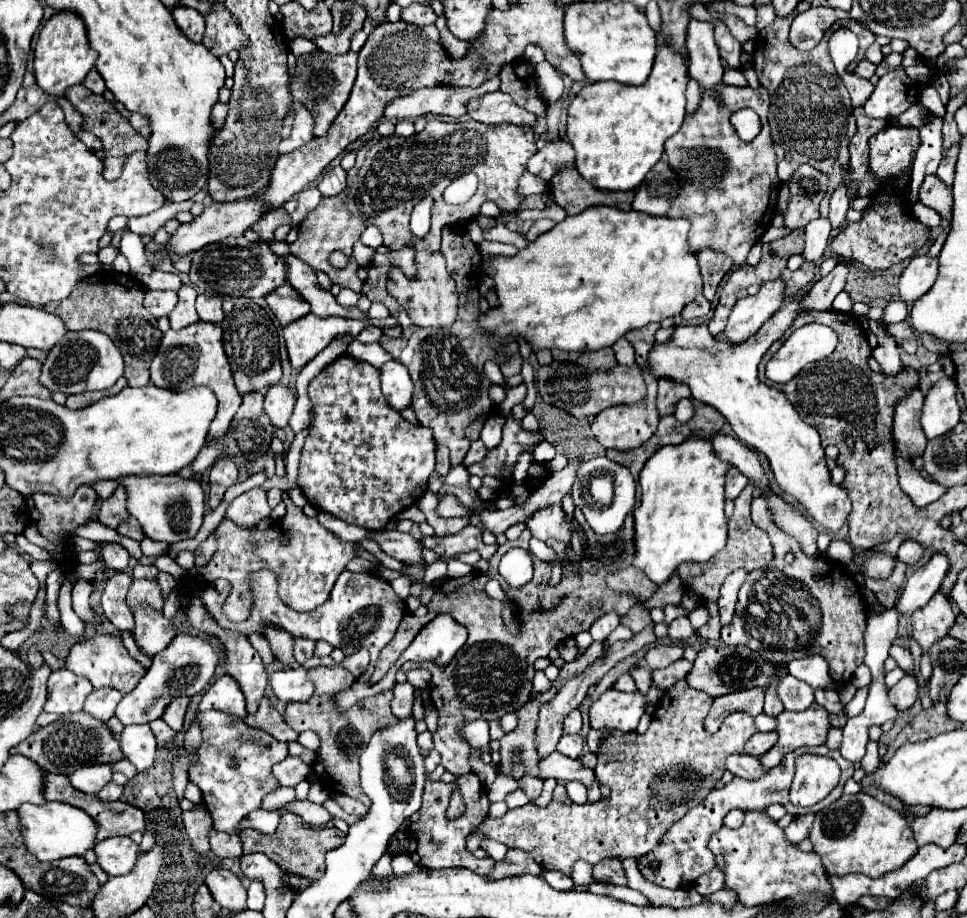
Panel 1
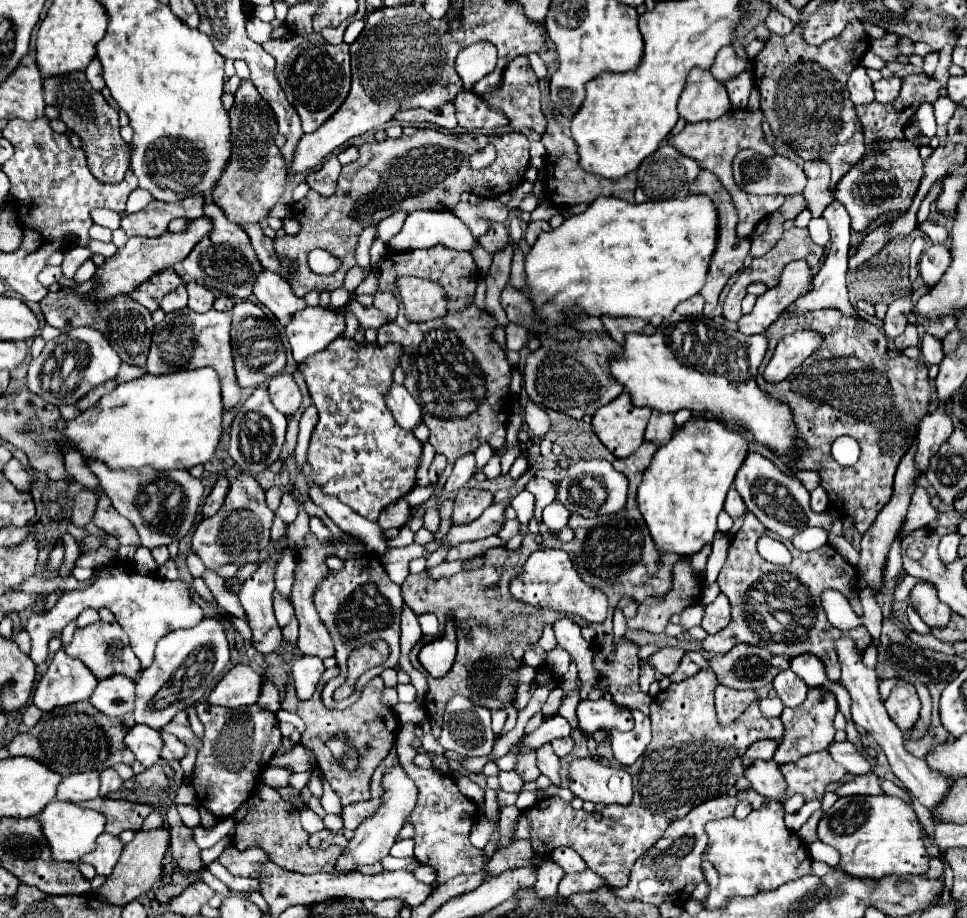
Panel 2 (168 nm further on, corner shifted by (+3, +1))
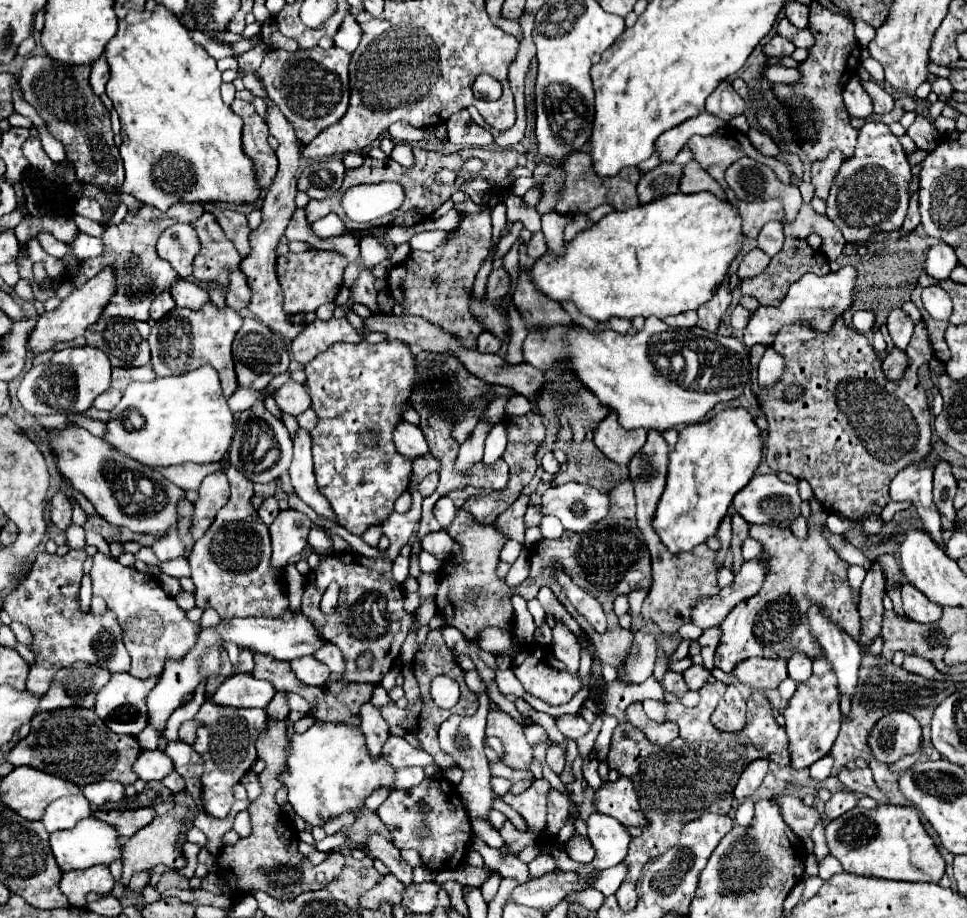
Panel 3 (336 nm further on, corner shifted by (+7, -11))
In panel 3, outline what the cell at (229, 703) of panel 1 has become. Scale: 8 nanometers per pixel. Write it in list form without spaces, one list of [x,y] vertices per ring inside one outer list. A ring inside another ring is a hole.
[[[237,674],[215,690],[211,702],[233,708],[267,708],[275,692],[275,686],[267,680],[257,680],[251,674]]]

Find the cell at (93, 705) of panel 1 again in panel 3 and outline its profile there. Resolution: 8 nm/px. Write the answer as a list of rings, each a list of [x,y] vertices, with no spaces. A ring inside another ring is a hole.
[[[117,672],[111,676],[111,680],[99,690],[95,712],[97,716],[117,734],[137,736],[147,726],[147,704],[145,698],[151,692],[151,686],[155,686],[159,676],[149,676],[147,680],[139,680],[127,672]]]

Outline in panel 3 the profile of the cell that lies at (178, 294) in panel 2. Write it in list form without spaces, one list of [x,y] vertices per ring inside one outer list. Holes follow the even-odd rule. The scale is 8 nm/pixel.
[[[163,292],[163,294],[159,294],[155,300],[153,300],[153,306],[151,306],[151,318],[153,320],[159,320],[161,316],[165,316],[169,310],[173,310],[175,308],[175,302],[173,302],[173,298],[171,298],[171,294],[169,292]]]

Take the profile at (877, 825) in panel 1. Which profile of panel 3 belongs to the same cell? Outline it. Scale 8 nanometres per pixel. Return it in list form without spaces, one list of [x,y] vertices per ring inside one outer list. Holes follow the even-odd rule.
[[[883,804],[873,810],[853,808],[831,820],[825,836],[831,854],[843,864],[843,870],[851,874],[905,882],[939,882],[945,874],[945,860],[923,828],[919,812],[911,806]]]

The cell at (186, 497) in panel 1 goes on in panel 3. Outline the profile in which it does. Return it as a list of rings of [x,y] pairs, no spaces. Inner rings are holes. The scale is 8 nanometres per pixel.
[[[67,426],[65,430],[51,430],[45,436],[49,444],[49,454],[53,456],[57,472],[71,482],[71,486],[81,492],[93,506],[97,516],[107,520],[113,526],[127,526],[133,532],[151,534],[155,540],[163,540],[169,534],[169,528],[177,524],[177,500],[183,496],[183,490],[161,474],[143,464],[135,464],[123,452],[115,452],[107,440],[89,434],[85,428]],[[139,480],[153,482],[153,494],[141,494],[137,488]]]

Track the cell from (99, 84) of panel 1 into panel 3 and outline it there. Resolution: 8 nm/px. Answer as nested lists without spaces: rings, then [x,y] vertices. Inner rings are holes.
[[[101,56],[95,64],[93,64],[93,70],[91,70],[91,88],[97,96],[101,96],[105,92],[105,84],[109,80],[109,64],[105,60],[105,56]]]

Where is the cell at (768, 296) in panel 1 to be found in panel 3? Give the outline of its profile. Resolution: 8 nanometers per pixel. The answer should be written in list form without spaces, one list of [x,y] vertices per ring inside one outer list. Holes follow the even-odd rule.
[[[845,266],[837,272],[829,272],[825,276],[815,276],[815,274],[805,274],[801,280],[791,284],[787,296],[779,306],[759,306],[757,312],[753,314],[749,326],[743,332],[743,342],[747,348],[753,348],[755,344],[761,344],[765,348],[773,346],[773,340],[777,332],[787,326],[801,322],[803,326],[817,328],[821,332],[829,332],[835,324],[835,318],[843,316],[851,304],[853,304],[853,294],[855,294],[855,280],[857,280],[857,268],[855,266]]]

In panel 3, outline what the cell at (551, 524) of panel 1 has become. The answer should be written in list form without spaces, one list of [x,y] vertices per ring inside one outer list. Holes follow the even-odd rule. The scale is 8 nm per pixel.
[[[545,516],[541,522],[541,532],[543,532],[543,538],[559,538],[563,534],[563,526],[557,518]]]

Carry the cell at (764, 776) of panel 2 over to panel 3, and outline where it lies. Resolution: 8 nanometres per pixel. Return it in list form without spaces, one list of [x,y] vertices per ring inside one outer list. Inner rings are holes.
[[[779,796],[777,802],[781,806],[781,814],[783,814],[785,822],[801,838],[803,836],[809,836],[813,832],[815,824],[823,818],[823,814],[817,808],[805,806],[801,798],[795,798],[795,796]]]

